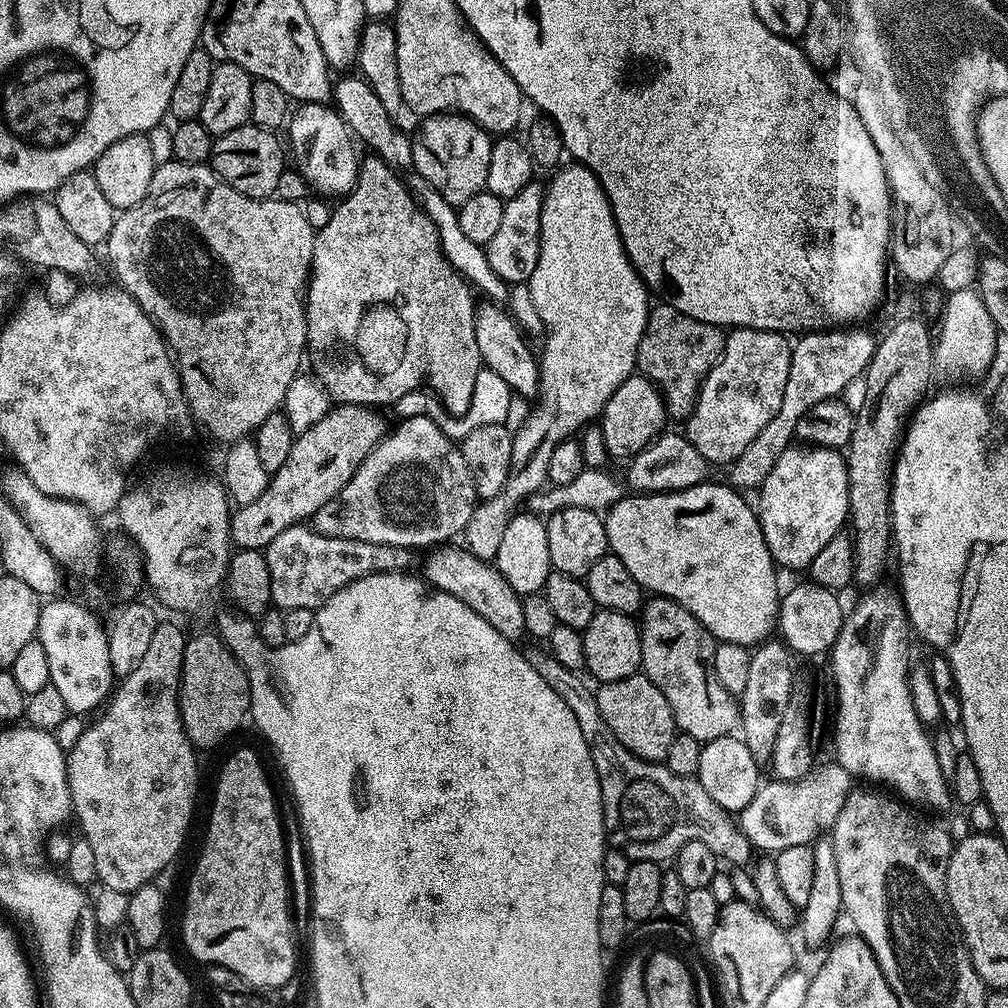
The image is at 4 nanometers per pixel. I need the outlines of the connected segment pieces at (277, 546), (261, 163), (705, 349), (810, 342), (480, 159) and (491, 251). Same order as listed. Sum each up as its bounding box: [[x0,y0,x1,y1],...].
[[263,526,409,609],[210,122,286,200],[636,302,726,422],[730,330,875,490],[412,114,493,205],[486,183,544,286]]

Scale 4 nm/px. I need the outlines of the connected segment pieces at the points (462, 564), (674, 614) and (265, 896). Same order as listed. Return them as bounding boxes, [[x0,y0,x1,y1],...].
[[422,551,525,642],[638,595,740,742],[180,748,297,990]]

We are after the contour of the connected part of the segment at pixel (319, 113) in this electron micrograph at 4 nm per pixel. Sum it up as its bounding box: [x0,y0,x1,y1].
[286,103,358,198]

